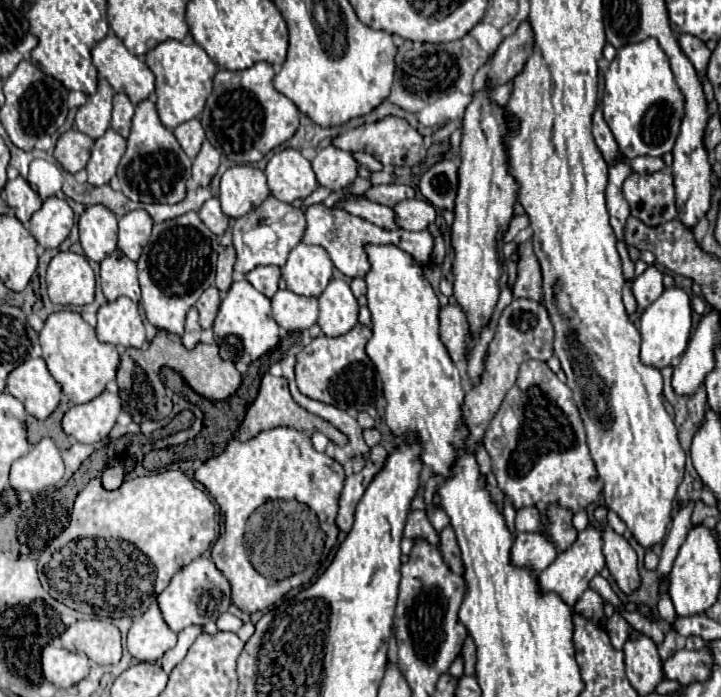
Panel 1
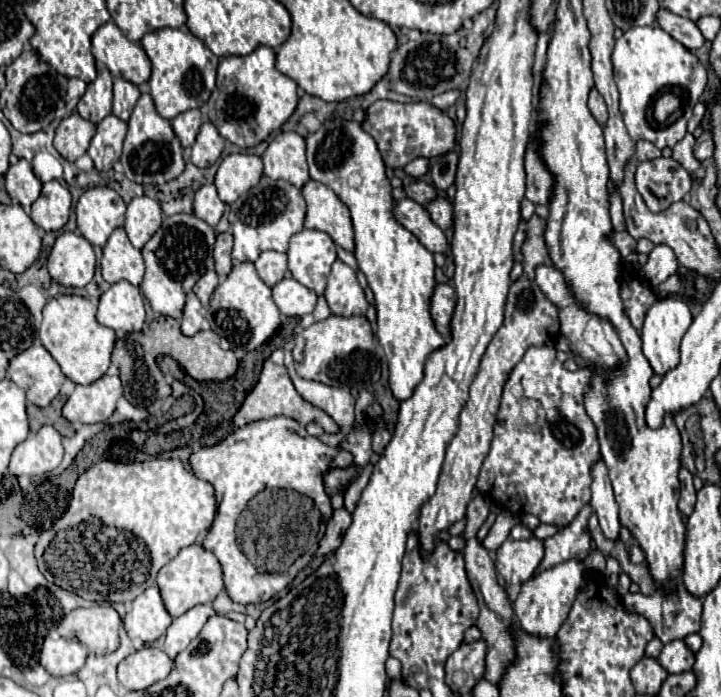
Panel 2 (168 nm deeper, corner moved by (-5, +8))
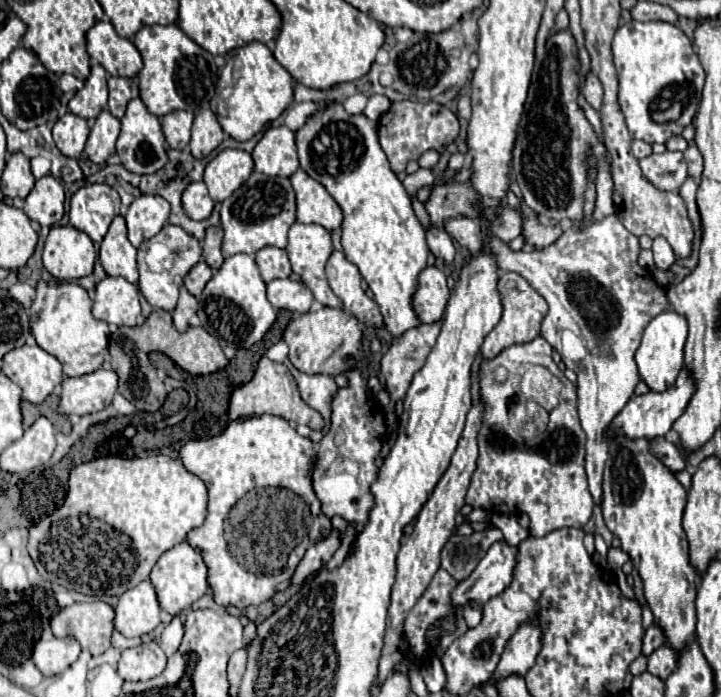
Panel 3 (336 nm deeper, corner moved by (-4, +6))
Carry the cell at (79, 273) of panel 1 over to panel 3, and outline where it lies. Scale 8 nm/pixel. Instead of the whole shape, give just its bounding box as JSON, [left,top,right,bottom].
[44,226,96,280]

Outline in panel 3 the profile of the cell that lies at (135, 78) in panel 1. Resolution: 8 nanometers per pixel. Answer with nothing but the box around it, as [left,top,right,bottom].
[86,20,142,78]

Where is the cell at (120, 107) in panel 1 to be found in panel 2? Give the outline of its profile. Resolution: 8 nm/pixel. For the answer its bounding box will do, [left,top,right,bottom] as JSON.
[113,78,139,122]

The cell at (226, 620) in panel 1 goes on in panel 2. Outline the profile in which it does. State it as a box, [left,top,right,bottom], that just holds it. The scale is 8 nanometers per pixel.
[163,604,217,658]

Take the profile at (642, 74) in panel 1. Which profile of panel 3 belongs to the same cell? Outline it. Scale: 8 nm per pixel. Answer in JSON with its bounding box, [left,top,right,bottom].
[612,20,704,144]

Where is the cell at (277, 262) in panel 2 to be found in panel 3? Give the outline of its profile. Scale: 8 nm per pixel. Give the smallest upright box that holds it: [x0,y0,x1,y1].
[256,246,292,282]

